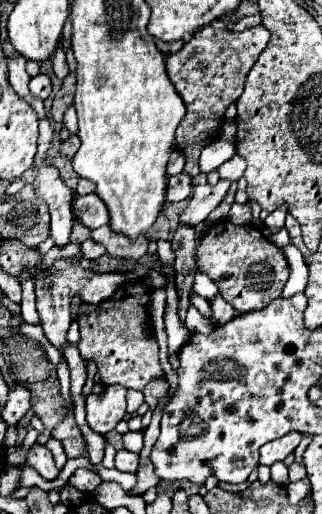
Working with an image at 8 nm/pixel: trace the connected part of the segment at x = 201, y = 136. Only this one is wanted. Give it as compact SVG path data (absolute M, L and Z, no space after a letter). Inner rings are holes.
M204 26L184 44L180 52L166 56L168 78L186 104L186 116L176 128L176 146L186 156L186 174L196 176L200 172L198 156L202 148L218 140L224 112L232 102L240 98L246 76L258 60L258 54L266 48L268 38L270 34L264 26L254 26L244 32L214 30L212 26Z

